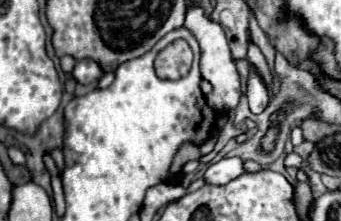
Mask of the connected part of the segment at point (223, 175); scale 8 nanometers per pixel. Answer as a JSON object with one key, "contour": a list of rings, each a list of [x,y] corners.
{"contour":[[[226,157],[218,163],[212,163],[208,169],[206,169],[206,183],[210,185],[226,185],[230,183],[232,179],[238,179],[240,175],[244,175],[244,161],[238,159],[238,157]]]}

